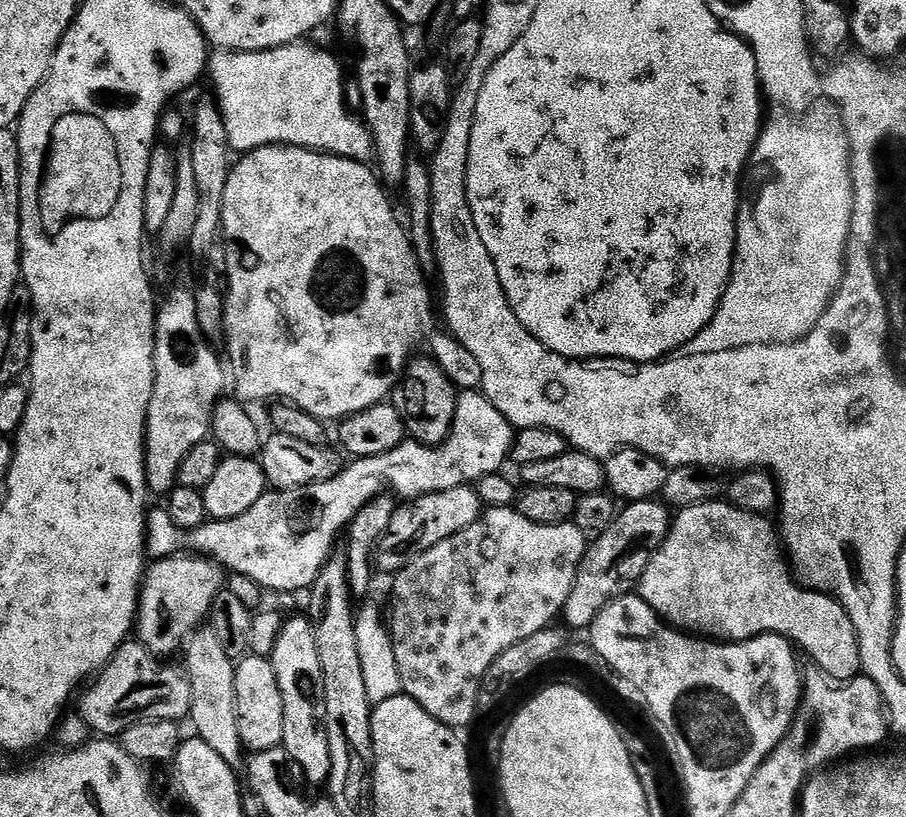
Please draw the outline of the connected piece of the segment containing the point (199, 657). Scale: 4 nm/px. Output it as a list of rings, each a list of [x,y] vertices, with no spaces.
[[[211,626],[201,627],[192,633],[192,639],[186,645],[188,664],[186,671],[192,686],[192,711],[190,721],[196,727],[195,735],[208,743],[226,763],[237,770],[246,764],[246,749],[238,734],[238,710],[236,709],[236,691],[234,678],[236,664],[233,657],[226,654],[216,629]]]

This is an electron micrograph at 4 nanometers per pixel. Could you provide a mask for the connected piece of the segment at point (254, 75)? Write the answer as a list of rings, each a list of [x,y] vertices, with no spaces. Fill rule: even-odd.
[[[312,42],[287,44],[265,52],[211,53],[208,72],[212,76],[214,99],[219,105],[229,135],[229,146],[236,154],[268,148],[272,144],[286,144],[290,148],[312,148],[351,160],[368,162],[373,159],[372,133],[363,119],[351,116],[344,109],[344,72],[328,52],[319,52]]]

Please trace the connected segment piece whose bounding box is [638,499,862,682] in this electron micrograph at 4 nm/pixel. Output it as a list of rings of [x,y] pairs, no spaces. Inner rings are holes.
[[[723,499],[681,508],[675,513],[668,537],[652,555],[642,574],[638,594],[661,620],[689,634],[699,634],[716,642],[784,636],[833,680],[847,682],[861,675],[860,643],[850,614],[846,614],[842,605],[828,593],[814,592],[797,581],[786,559],[781,537],[769,517],[738,510]]]

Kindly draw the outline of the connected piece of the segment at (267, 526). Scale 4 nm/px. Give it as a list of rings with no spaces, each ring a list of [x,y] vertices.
[[[464,390],[458,395],[458,406],[456,407],[456,417],[454,418],[454,426],[452,433],[448,435],[448,440],[444,444],[438,446],[425,446],[419,444],[417,440],[405,438],[402,443],[394,450],[390,450],[386,454],[374,454],[373,456],[361,456],[351,461],[352,465],[341,467],[340,473],[334,478],[330,478],[321,484],[311,484],[310,486],[302,486],[301,488],[285,488],[283,490],[269,490],[265,492],[262,498],[258,498],[258,502],[254,502],[254,506],[250,506],[250,510],[246,510],[246,514],[238,514],[238,518],[230,518],[229,520],[213,520],[209,519],[202,526],[197,528],[179,528],[174,522],[174,518],[170,518],[167,507],[160,506],[160,508],[153,507],[148,513],[148,534],[146,537],[146,552],[152,560],[165,560],[171,556],[178,556],[181,554],[195,554],[198,556],[207,556],[209,560],[216,561],[222,568],[237,572],[238,574],[246,574],[246,578],[254,578],[254,582],[258,582],[260,587],[272,592],[300,592],[311,589],[313,582],[318,578],[318,574],[324,569],[324,564],[328,557],[332,555],[334,549],[337,547],[338,541],[341,539],[342,533],[351,524],[352,519],[359,514],[364,506],[369,504],[371,500],[381,494],[387,493],[389,490],[391,495],[399,498],[401,501],[407,502],[409,500],[417,500],[426,494],[434,494],[442,490],[454,490],[454,486],[462,486],[463,484],[475,485],[477,480],[486,478],[490,474],[500,472],[503,469],[503,464],[509,463],[512,454],[512,442],[514,439],[514,429],[512,424],[505,418],[498,410],[498,406],[494,406],[494,402],[490,402],[490,398],[485,396],[480,390]]]

